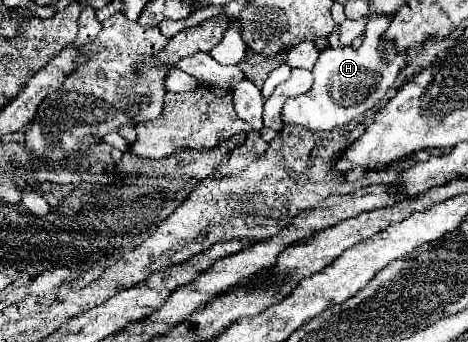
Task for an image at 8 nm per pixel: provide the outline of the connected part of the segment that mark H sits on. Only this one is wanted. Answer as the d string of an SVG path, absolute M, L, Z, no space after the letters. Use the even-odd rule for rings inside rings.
M373 18L365 32L363 44L359 48L353 46L329 46L321 50L315 66L313 66L313 88L307 94L301 94L293 100L287 100L283 108L283 124L299 124L311 130L333 130L347 126L353 118L367 114L393 86L401 70L407 66L407 54L399 52L393 60L387 60L381 54L381 48L391 50L393 42L383 38L385 34L385 18Z

